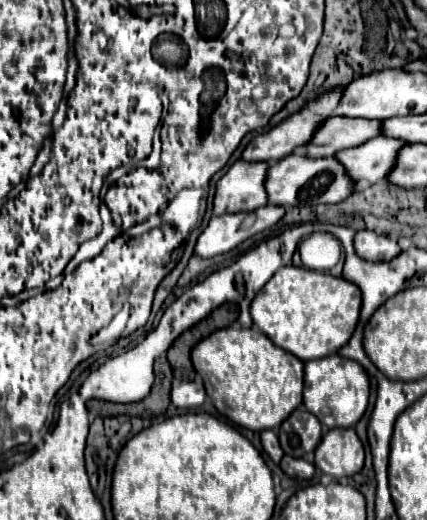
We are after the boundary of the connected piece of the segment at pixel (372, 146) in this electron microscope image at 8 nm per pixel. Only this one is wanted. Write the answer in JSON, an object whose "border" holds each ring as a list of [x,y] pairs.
{"border":[[[374,137],[360,147],[340,151],[336,159],[346,167],[346,173],[350,171],[354,181],[376,183],[388,177],[390,169],[394,169],[398,149],[402,149],[402,145],[398,147],[398,139]]]}

